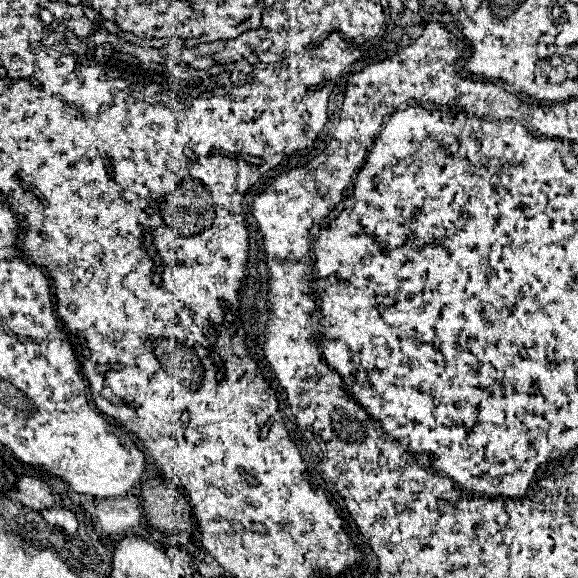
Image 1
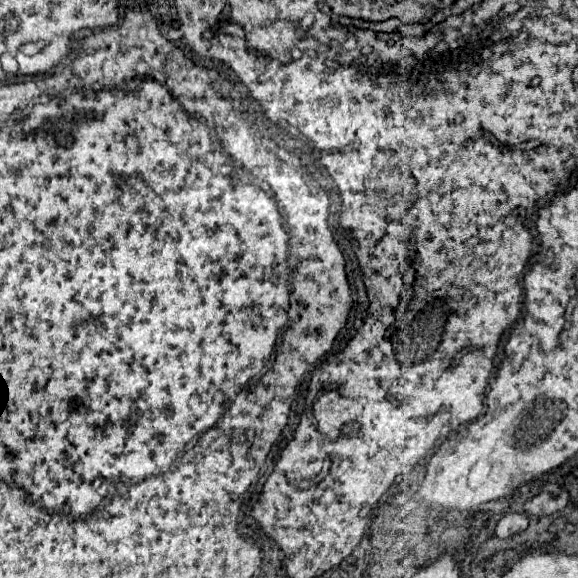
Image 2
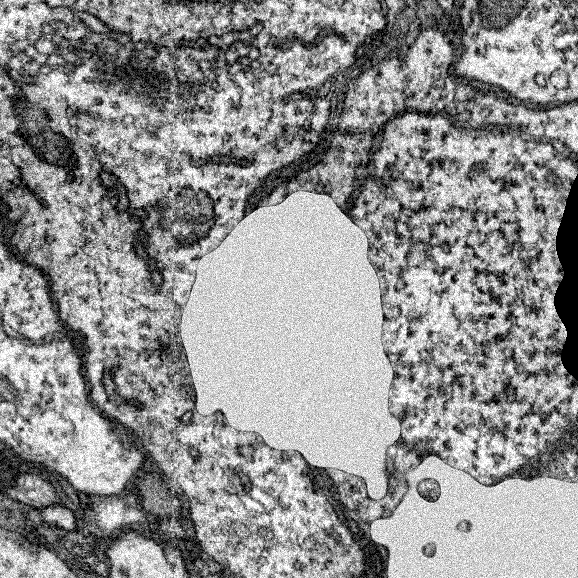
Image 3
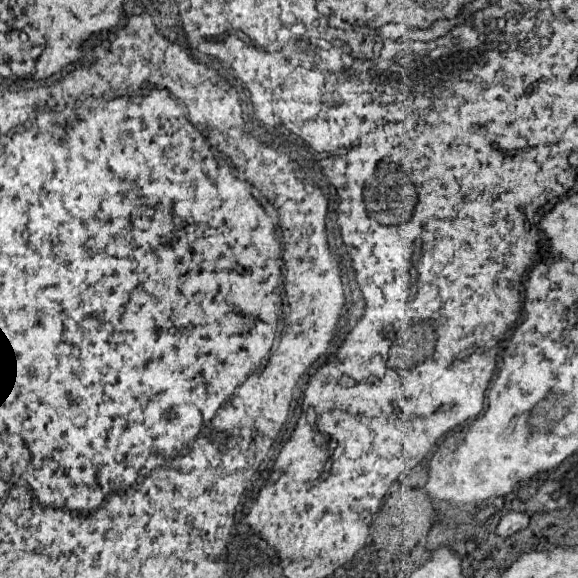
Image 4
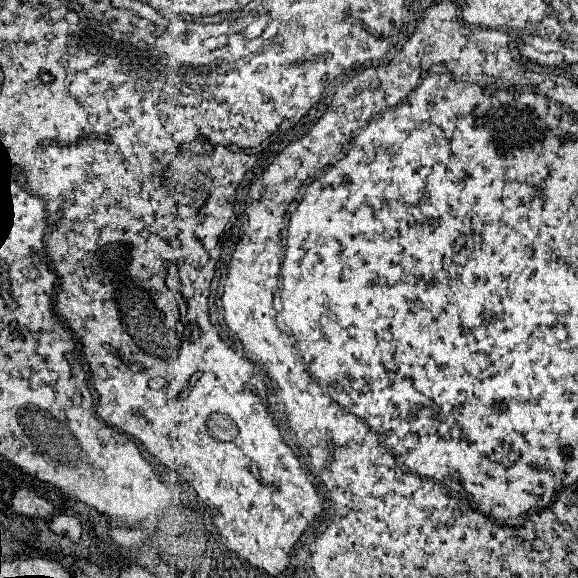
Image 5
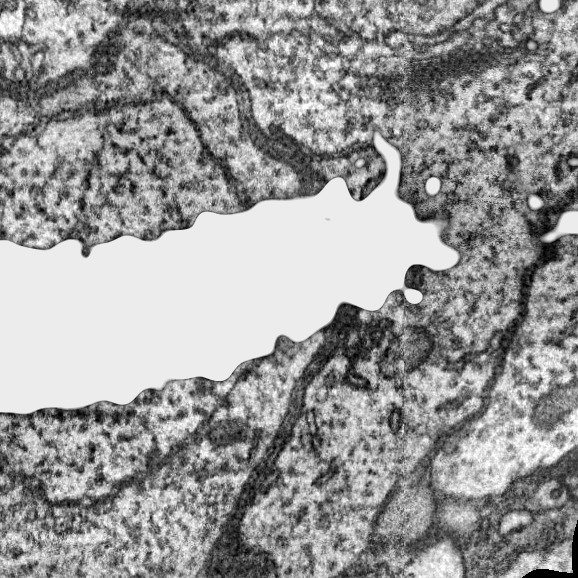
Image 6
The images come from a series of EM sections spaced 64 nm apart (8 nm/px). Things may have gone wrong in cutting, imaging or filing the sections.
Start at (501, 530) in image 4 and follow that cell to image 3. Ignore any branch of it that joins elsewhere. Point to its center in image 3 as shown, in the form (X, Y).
(61, 517)

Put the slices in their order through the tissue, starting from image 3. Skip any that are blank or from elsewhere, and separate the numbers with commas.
3, 1, 6, 4, 2, 5

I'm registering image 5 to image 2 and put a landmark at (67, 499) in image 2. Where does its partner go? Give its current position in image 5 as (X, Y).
(510, 499)

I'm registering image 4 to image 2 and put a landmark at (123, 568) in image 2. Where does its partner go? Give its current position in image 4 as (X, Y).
(123, 568)

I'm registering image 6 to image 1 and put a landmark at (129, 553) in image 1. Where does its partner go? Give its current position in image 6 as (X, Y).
(448, 553)

